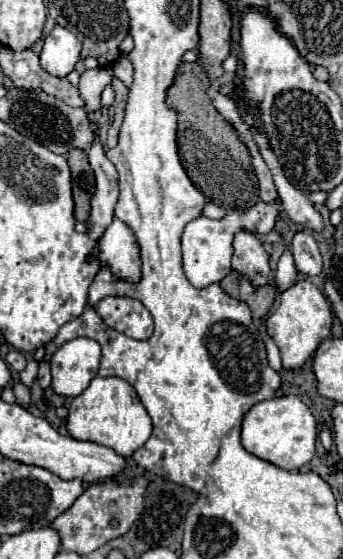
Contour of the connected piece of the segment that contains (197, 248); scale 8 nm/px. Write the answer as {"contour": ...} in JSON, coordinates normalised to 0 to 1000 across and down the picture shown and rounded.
{"contour":[[[805,354],[787,365],[752,361],[741,372],[717,376],[717,379],[671,376],[653,394],[612,394],[601,386],[583,386],[583,390],[548,397],[536,408],[536,419],[531,419],[531,472],[536,472],[536,490],[554,501],[554,508],[571,515],[601,515],[624,504],[641,504],[671,487],[682,419],[694,411],[781,419],[799,408],[810,379],[816,379],[816,358]]]}

